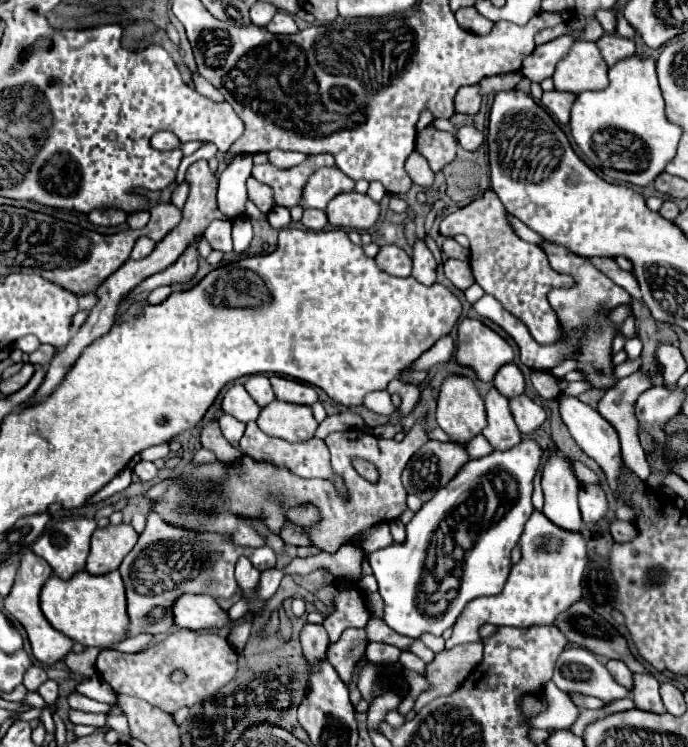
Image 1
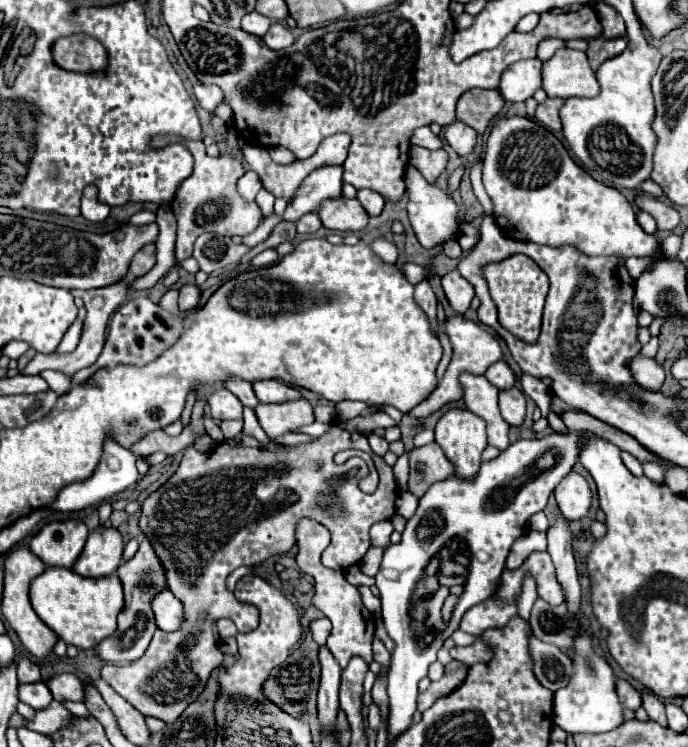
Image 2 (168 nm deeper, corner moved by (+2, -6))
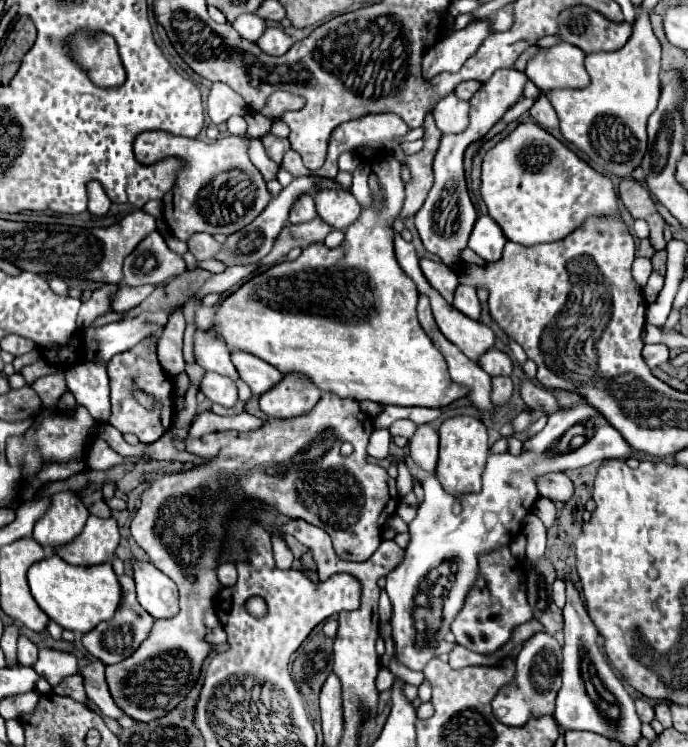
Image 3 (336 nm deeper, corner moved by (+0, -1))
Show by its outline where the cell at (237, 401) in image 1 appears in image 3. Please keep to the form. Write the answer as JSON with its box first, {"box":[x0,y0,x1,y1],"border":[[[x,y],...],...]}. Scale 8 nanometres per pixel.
{"box":[199,373,237,407],"border":[[[205,373],[199,385],[199,391],[211,399],[213,403],[219,403],[223,407],[231,407],[237,401],[237,387],[235,381],[219,375],[219,373]]]}

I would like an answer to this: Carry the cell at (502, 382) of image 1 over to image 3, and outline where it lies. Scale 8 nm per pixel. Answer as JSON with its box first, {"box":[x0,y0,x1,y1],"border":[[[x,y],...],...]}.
{"box":[477,347,513,377],"border":[[[495,347],[489,349],[489,351],[485,351],[477,359],[477,363],[491,377],[495,377],[495,375],[511,375],[511,371],[513,371],[513,363],[511,363],[509,355],[503,353],[503,351],[499,351],[499,349],[495,349]]]}

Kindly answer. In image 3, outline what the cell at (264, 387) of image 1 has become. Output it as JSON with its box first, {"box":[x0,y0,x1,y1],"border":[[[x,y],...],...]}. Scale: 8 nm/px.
{"box":[193,329,239,381],"border":[[[197,329],[195,343],[193,343],[193,355],[195,355],[195,363],[201,365],[205,371],[227,375],[233,381],[239,379],[237,371],[233,369],[233,363],[229,361],[229,349],[221,335]]]}

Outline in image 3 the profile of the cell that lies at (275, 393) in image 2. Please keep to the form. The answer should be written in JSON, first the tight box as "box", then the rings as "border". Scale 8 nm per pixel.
{"box":[231,351,283,395],"border":[[[231,351],[231,361],[239,377],[251,387],[253,395],[261,395],[269,391],[283,377],[283,373],[277,371],[273,365],[245,351]]]}

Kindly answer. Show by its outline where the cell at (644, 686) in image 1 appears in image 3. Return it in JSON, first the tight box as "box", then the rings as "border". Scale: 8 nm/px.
{"box":[655,703,671,729],"border":[[[659,703],[657,707],[655,707],[655,719],[667,729],[667,727],[671,727],[671,711],[669,711],[669,705],[667,703]]]}

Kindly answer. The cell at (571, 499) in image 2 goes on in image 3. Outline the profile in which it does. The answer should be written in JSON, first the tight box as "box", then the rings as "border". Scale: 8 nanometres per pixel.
{"box":[535,473,573,503],"border":[[[547,473],[535,479],[537,491],[541,497],[549,497],[551,501],[565,503],[573,495],[573,483],[565,473]]]}

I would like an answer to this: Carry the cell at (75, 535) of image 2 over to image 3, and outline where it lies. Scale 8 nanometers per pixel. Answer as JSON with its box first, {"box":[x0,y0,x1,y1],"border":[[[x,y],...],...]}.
{"box":[33,493,89,549],"border":[[[55,493],[49,511],[43,513],[43,517],[39,517],[33,527],[33,539],[43,547],[55,549],[75,539],[83,531],[87,517],[89,511],[81,503],[77,493]]]}

